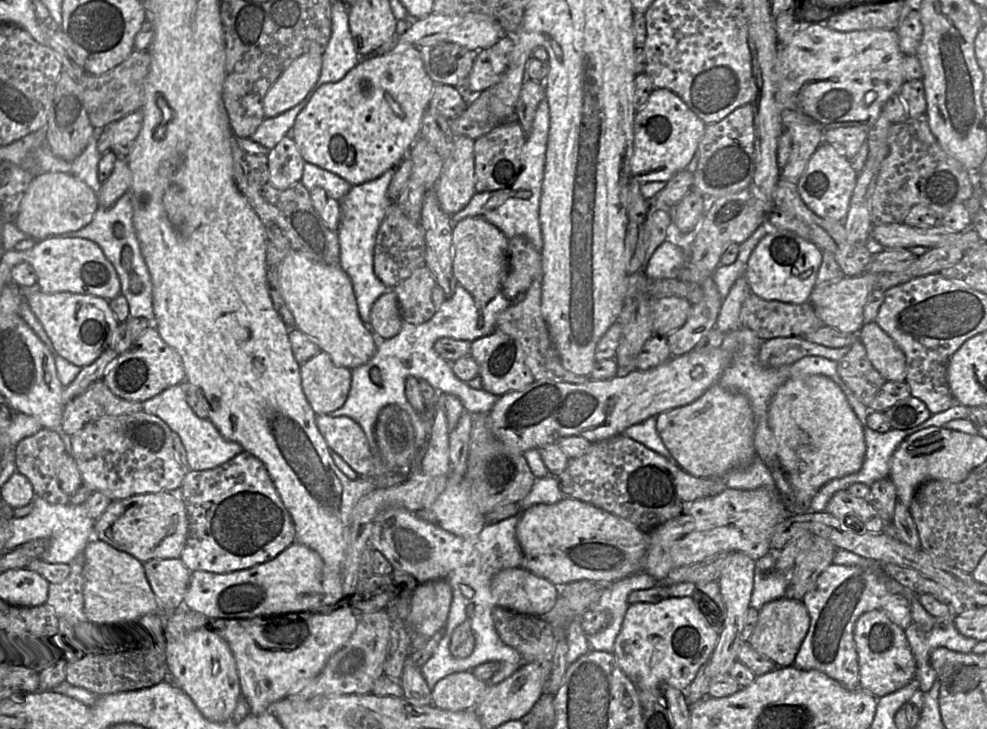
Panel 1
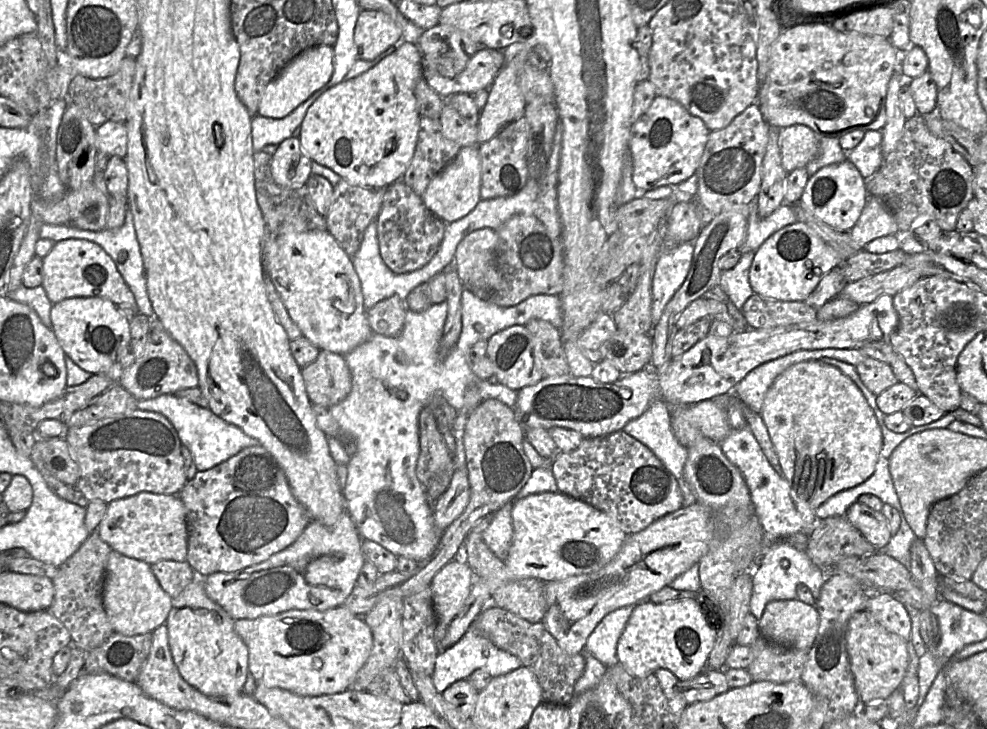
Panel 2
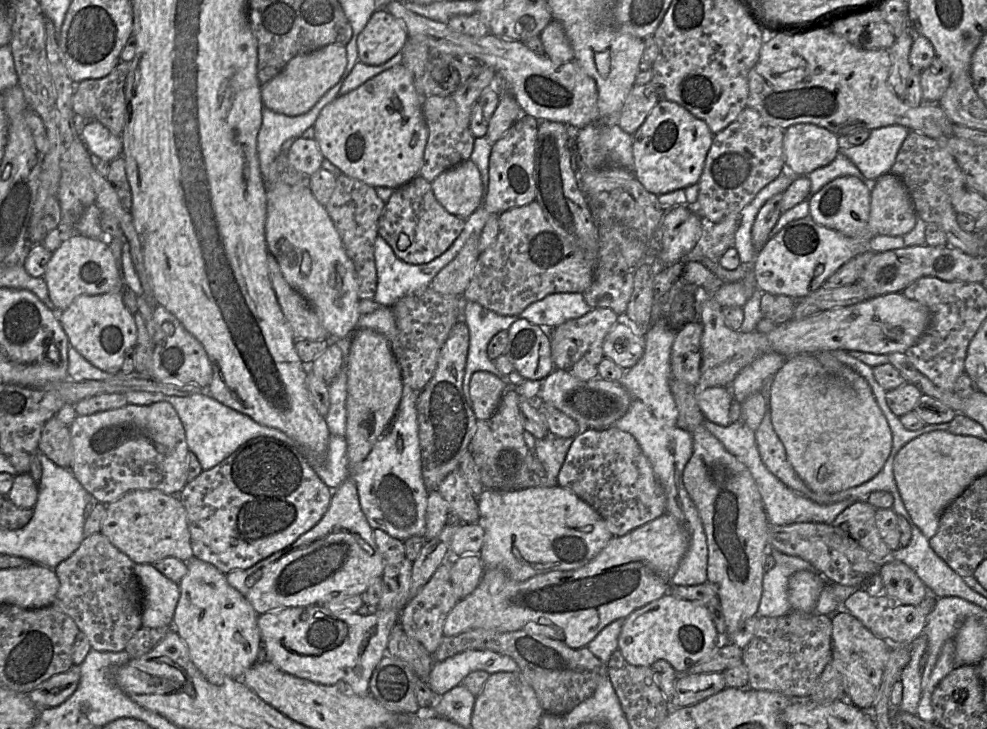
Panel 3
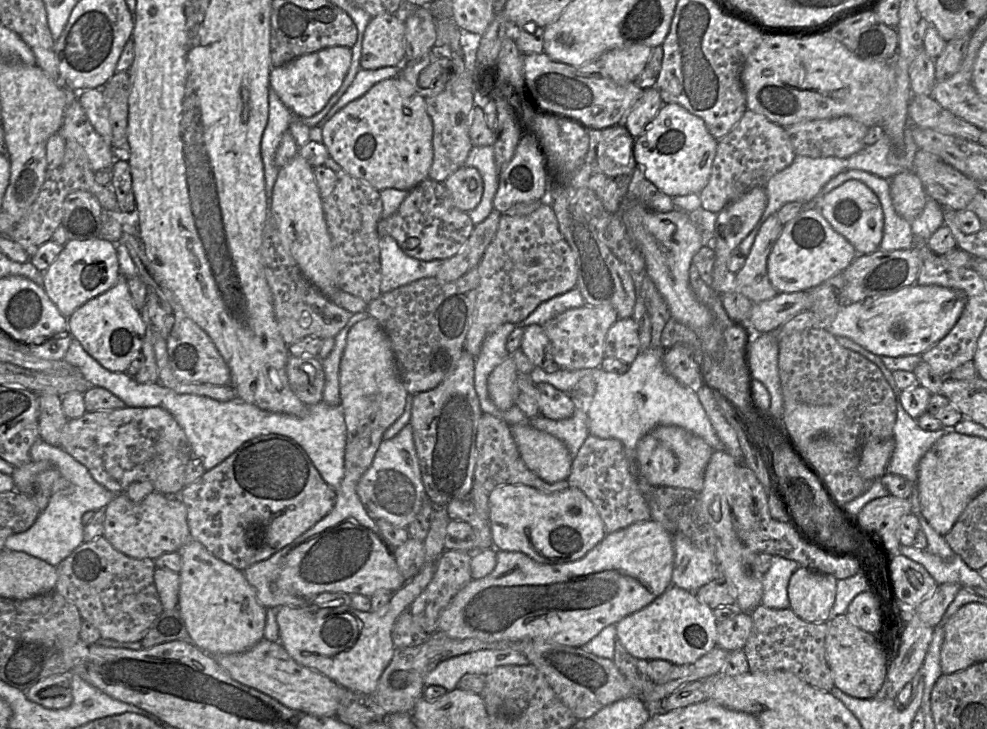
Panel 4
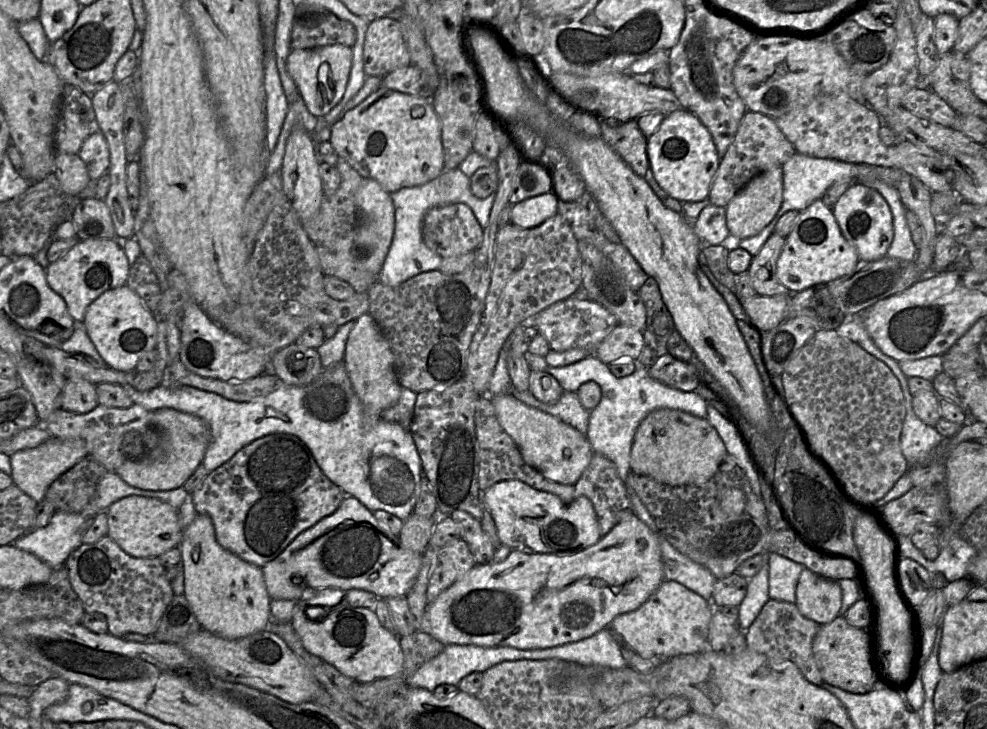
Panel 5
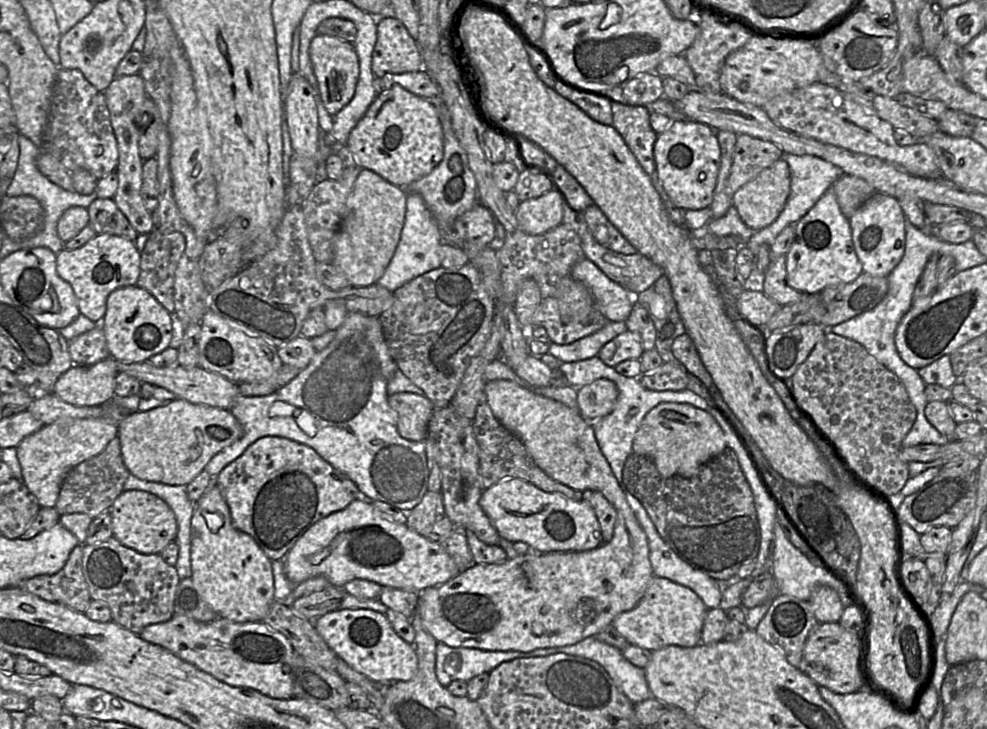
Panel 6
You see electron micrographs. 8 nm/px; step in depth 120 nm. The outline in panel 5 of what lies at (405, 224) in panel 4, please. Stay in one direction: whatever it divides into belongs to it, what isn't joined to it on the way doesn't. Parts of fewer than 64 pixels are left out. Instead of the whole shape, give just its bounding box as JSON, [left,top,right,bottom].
[422,203,483,258]

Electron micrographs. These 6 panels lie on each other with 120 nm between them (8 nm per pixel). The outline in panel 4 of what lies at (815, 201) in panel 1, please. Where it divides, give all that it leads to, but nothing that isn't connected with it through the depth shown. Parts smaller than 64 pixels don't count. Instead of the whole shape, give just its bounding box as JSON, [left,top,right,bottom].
[819,179,884,254]

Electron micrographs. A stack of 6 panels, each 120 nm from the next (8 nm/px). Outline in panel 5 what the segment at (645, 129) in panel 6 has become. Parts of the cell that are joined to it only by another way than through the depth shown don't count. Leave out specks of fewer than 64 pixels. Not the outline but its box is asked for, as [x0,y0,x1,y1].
[601,119,650,177]

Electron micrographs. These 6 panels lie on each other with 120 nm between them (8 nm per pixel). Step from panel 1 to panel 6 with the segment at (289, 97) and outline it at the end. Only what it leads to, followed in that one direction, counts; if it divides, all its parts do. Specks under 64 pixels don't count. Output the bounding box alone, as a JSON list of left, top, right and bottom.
[309,35,359,115]

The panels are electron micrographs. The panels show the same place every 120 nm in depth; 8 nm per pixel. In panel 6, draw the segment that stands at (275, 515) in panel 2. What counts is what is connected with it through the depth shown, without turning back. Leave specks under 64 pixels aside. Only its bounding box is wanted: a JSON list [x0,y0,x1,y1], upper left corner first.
[214,436,363,561]

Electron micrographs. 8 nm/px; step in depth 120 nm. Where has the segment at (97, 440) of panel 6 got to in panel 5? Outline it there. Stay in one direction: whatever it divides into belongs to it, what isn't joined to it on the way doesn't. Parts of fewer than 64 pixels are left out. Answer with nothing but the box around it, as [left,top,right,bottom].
[10,437,88,503]

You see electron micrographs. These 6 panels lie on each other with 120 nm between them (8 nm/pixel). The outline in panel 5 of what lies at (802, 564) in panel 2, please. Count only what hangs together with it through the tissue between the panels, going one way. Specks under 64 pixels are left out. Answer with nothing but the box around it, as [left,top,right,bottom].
[768,553,805,603]

